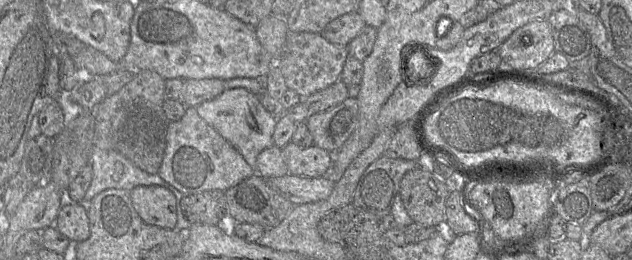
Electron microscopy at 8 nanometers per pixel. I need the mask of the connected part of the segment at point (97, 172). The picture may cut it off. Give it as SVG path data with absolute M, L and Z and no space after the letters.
M94 149L91 154L93 178L82 202L89 203L96 195L108 190L131 191L137 186L160 186L169 190L176 198L176 230L187 233L192 224L182 212L184 194L164 181L159 174L149 174L114 150Z

